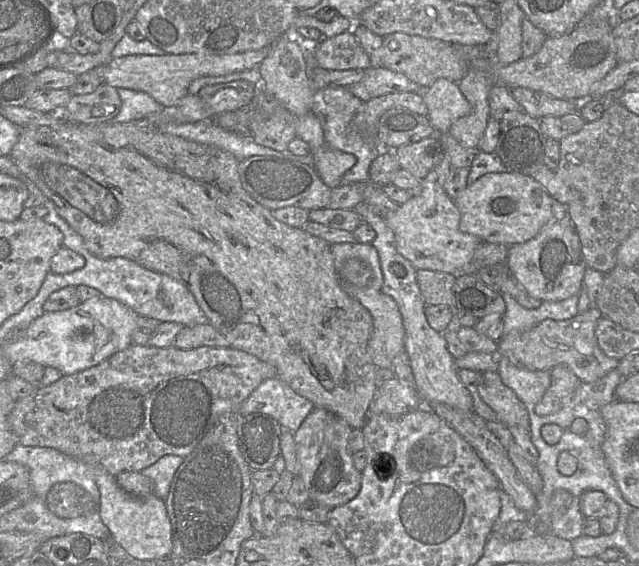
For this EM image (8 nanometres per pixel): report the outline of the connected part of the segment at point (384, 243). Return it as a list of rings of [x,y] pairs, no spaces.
[[[364,203],[358,205],[354,210],[375,230],[376,235],[371,245],[379,256],[383,273],[382,291],[395,300],[401,313],[405,330],[405,351],[411,362],[414,386],[422,403],[443,403],[457,409],[472,410],[472,397],[458,377],[455,359],[447,349],[444,334],[434,330],[426,319],[426,303],[416,280],[417,270],[397,251],[395,235],[377,211]]]

